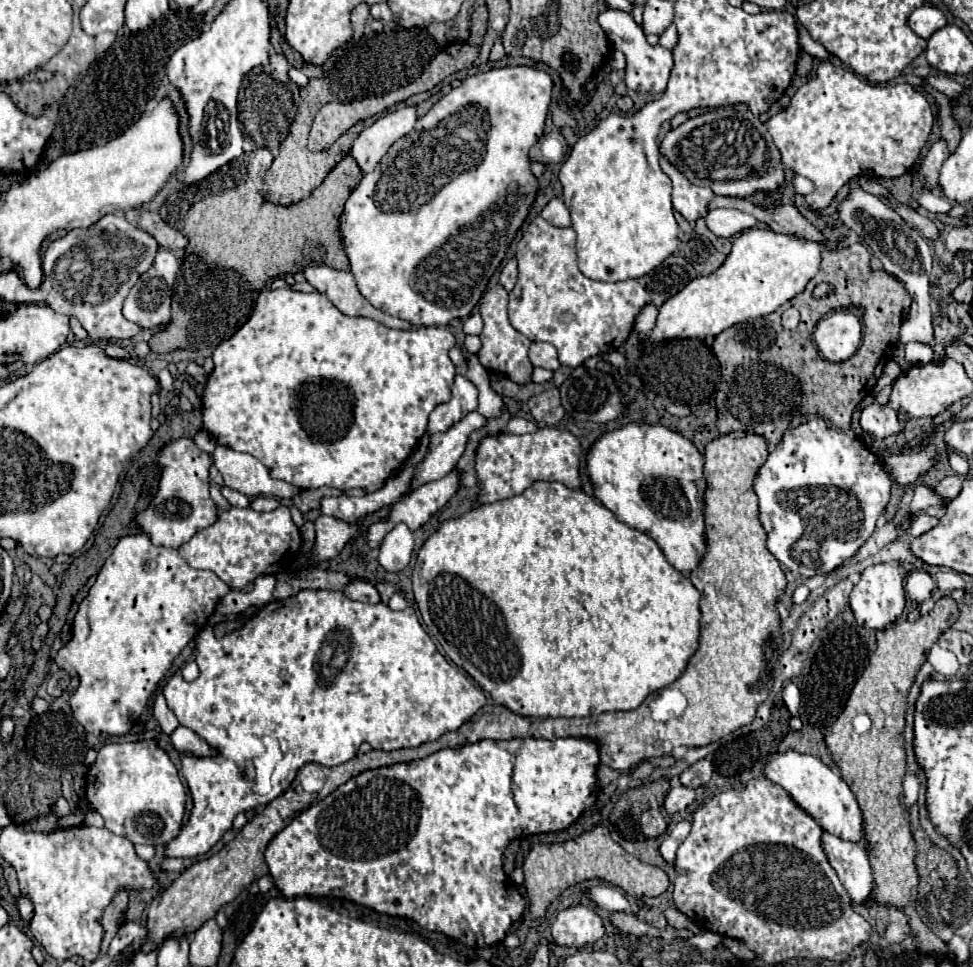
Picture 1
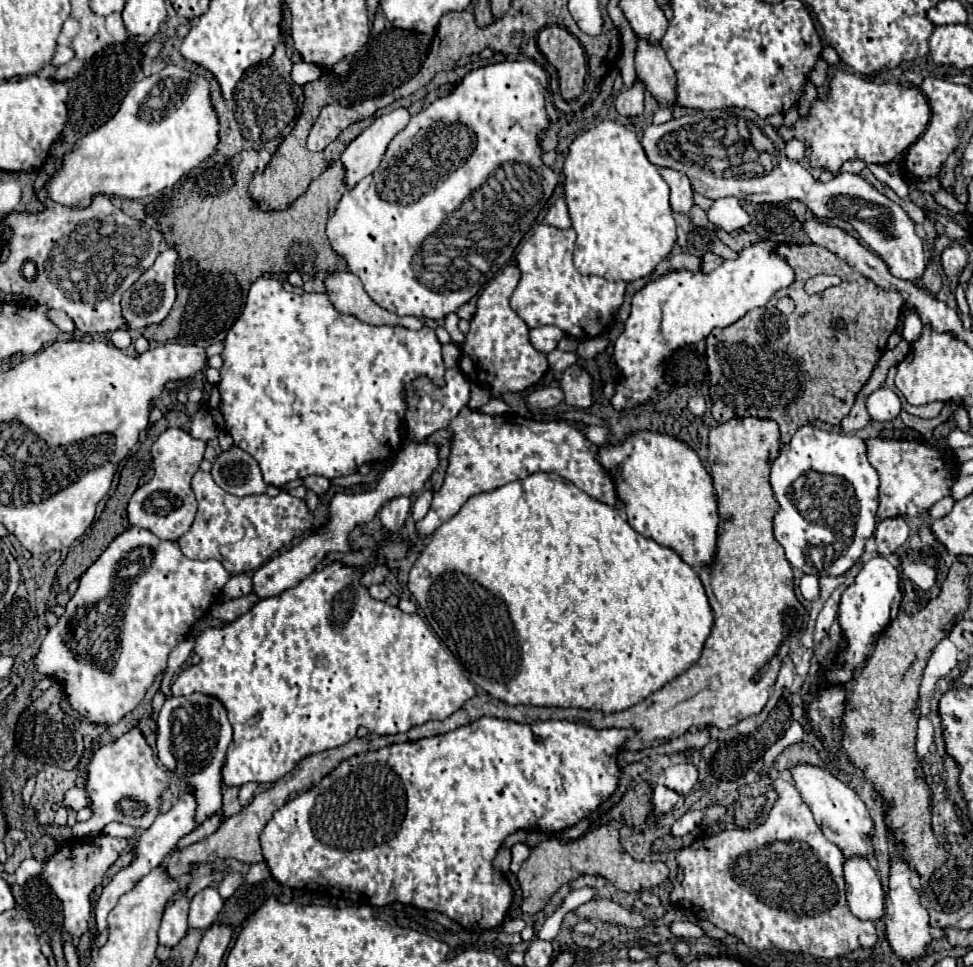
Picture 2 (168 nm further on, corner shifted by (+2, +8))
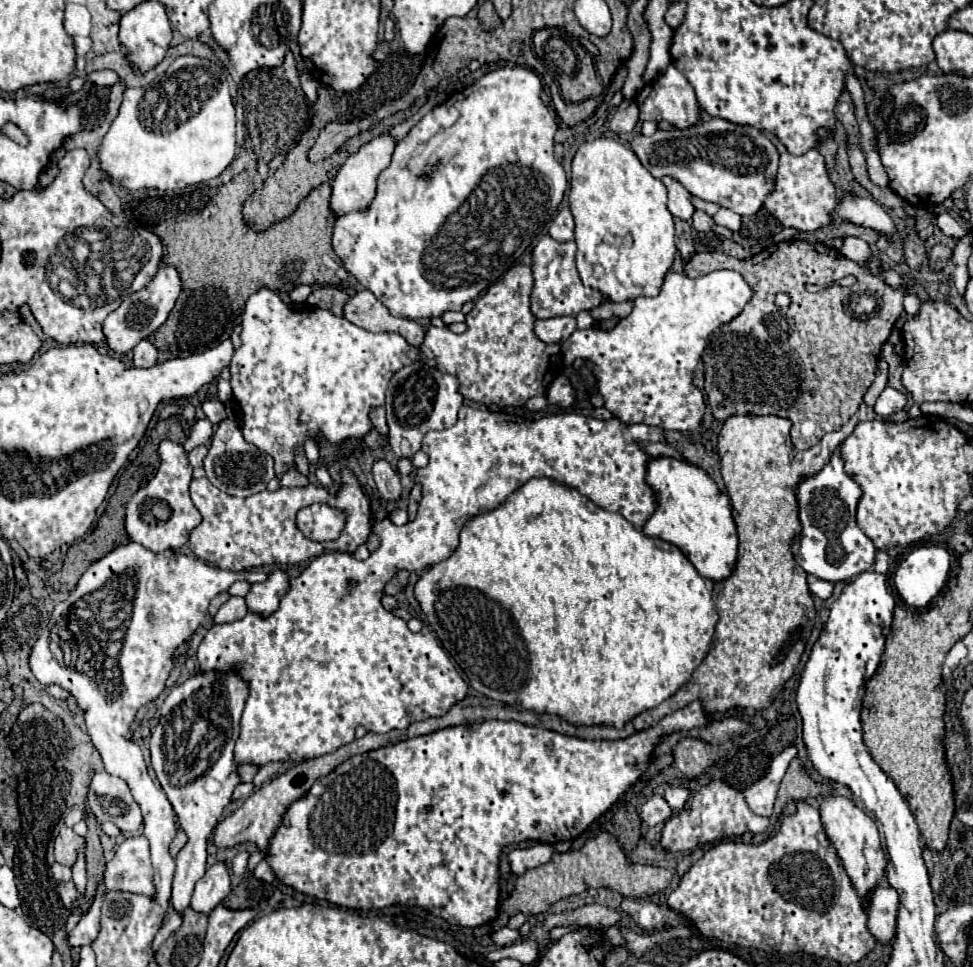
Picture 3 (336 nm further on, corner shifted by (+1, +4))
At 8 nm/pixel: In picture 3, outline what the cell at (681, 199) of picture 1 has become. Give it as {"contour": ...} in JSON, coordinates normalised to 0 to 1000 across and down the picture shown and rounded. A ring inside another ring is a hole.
{"contour":[[[680,183],[678,185],[684,195],[687,195],[687,218],[697,224],[697,226],[703,226],[703,229],[709,229],[711,226],[711,220],[713,220],[713,212],[709,210],[709,200],[691,183]]]}

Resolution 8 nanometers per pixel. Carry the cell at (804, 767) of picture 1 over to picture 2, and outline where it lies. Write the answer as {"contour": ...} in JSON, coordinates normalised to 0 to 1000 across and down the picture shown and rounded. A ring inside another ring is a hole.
{"contour":[[[821,789],[811,797],[815,804],[817,816],[823,820],[825,828],[836,839],[838,851],[844,855],[848,866],[856,870],[866,880],[866,884],[885,884],[885,886],[897,884],[897,874],[893,866],[897,861],[897,849],[889,830],[883,826],[883,822],[873,812],[862,808],[858,801],[834,789]]]}

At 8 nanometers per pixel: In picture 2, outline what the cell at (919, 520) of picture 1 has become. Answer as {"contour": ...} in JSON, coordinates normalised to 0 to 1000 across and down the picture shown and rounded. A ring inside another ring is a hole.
{"contour":[[[969,514],[965,520],[961,520],[955,528],[953,528],[953,535],[955,537],[967,537],[967,535],[971,535],[975,528],[977,528],[977,524],[979,524],[979,516],[977,514]]]}

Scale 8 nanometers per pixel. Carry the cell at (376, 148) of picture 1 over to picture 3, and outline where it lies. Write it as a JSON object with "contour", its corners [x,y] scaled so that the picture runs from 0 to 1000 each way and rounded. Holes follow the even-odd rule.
{"contour":[[[391,140],[388,144],[382,144],[376,148],[368,158],[360,160],[358,166],[349,173],[347,181],[341,187],[341,204],[339,204],[339,216],[343,224],[351,224],[362,218],[378,218],[384,200],[386,200],[386,187],[388,181],[401,171],[401,162],[405,156],[405,144],[401,140]]]}

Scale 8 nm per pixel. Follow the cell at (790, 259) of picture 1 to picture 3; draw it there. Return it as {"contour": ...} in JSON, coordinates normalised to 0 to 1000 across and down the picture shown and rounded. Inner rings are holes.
{"contour":[[[689,280],[682,289],[676,307],[656,307],[650,324],[639,330],[629,342],[620,342],[609,337],[606,340],[592,340],[586,351],[578,355],[580,373],[586,377],[592,370],[610,375],[608,388],[613,390],[615,406],[621,413],[621,421],[639,437],[664,437],[680,442],[684,446],[717,446],[726,417],[724,406],[713,398],[713,382],[726,359],[728,346],[740,336],[752,332],[765,315],[771,311],[773,299],[767,295],[756,280],[732,280],[724,286],[709,289],[703,282]]]}

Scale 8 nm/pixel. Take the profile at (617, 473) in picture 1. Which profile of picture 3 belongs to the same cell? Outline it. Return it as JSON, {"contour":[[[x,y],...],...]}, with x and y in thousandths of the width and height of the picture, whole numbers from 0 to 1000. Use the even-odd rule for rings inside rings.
{"contour":[[[672,473],[666,479],[664,495],[674,508],[676,526],[660,549],[668,555],[678,555],[680,559],[695,564],[721,597],[732,601],[748,599],[756,588],[758,574],[758,551],[750,516],[740,512],[736,499],[721,485],[689,473]]]}

